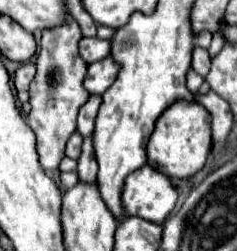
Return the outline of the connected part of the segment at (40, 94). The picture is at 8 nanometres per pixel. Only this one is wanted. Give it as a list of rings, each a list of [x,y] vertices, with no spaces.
[[[70,17],[70,21],[62,25],[62,29],[56,29],[54,33],[42,33],[42,41],[40,41],[40,53],[36,59],[36,77],[30,83],[32,109],[28,113],[28,125],[38,139],[40,165],[48,173],[58,171],[58,165],[66,155],[64,153],[66,141],[76,131],[78,109],[88,101],[88,93],[82,85],[86,75],[86,63],[78,53],[80,39],[82,39],[80,27]]]

